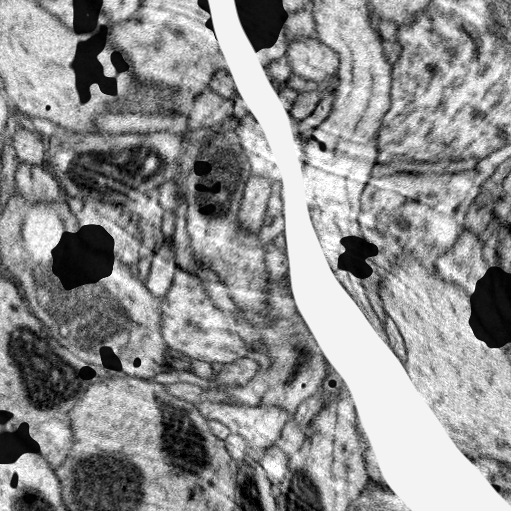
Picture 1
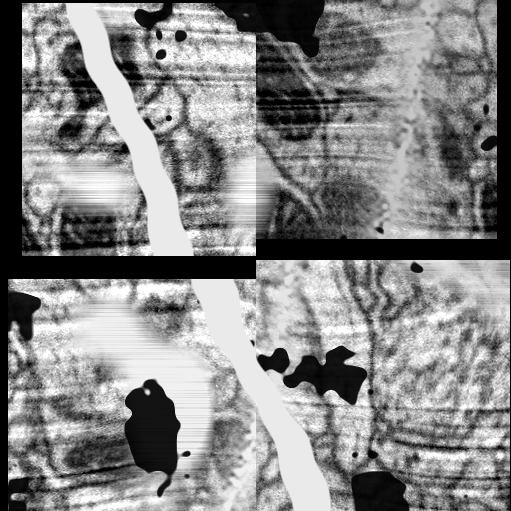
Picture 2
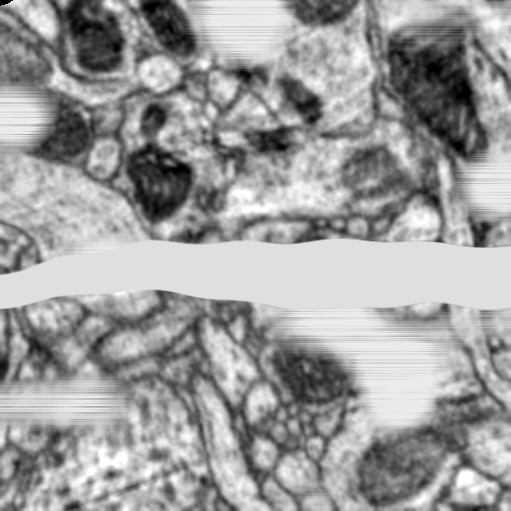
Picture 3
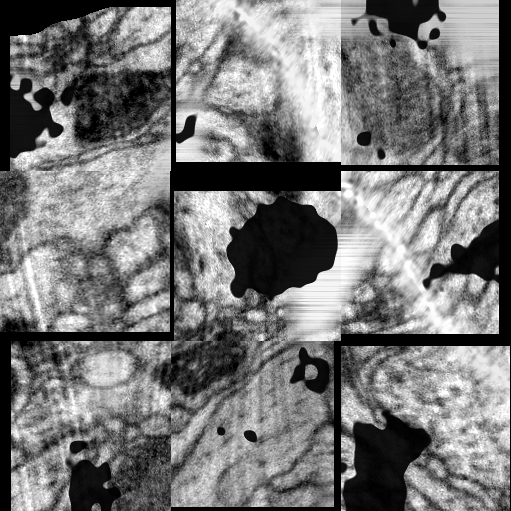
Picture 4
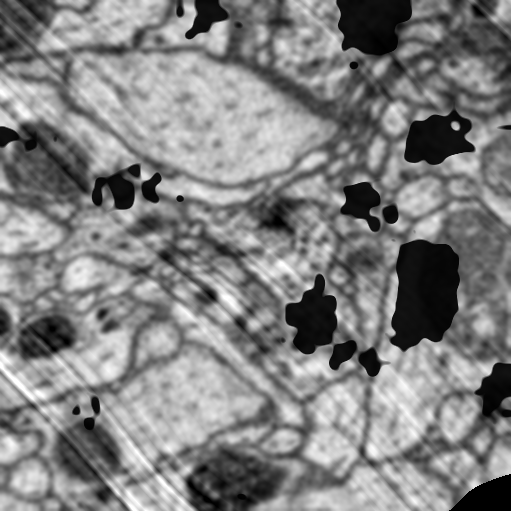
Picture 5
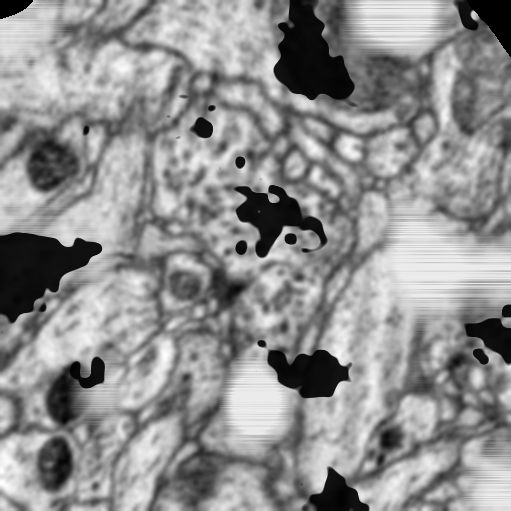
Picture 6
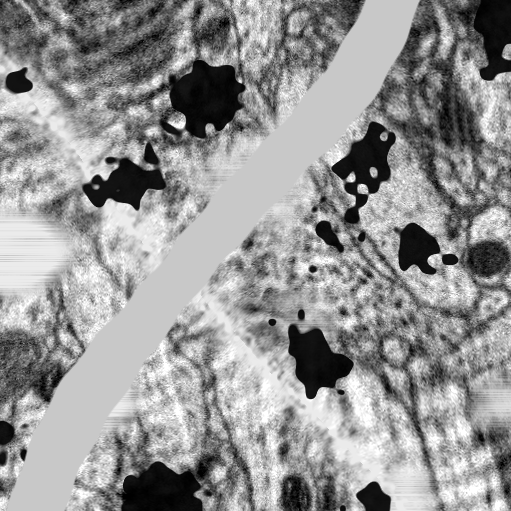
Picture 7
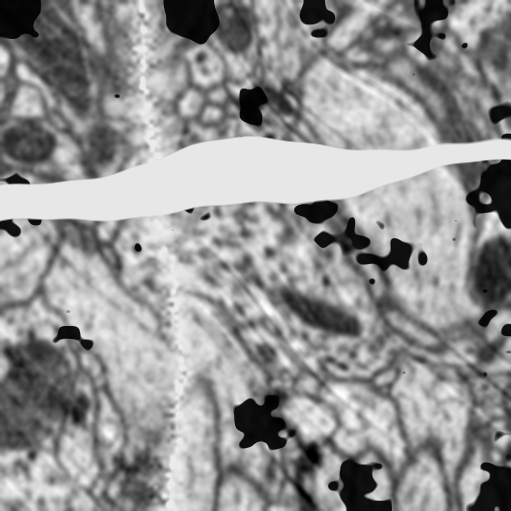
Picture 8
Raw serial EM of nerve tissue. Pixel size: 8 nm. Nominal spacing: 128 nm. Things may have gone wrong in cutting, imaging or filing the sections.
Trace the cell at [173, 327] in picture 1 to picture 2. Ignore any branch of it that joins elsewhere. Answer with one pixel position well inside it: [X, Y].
[461, 35]

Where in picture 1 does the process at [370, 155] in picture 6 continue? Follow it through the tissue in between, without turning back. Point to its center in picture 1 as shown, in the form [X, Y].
[310, 60]

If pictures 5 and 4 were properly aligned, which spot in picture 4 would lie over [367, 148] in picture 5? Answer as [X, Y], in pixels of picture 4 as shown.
[391, 282]

